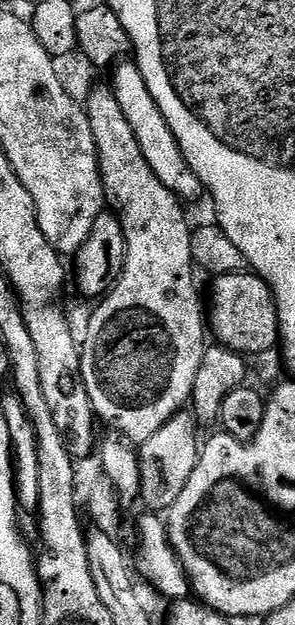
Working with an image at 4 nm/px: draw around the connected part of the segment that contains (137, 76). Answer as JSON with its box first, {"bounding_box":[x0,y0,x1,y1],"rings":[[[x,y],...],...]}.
{"bounding_box":[108,61,204,201],"rings":[[[123,61],[113,68],[112,74],[114,76],[108,79],[108,86],[116,93],[116,102],[119,103],[120,110],[124,112],[124,117],[136,136],[136,142],[140,145],[140,153],[144,153],[144,161],[152,165],[152,173],[160,177],[160,185],[167,187],[182,201],[200,198],[204,195],[200,177],[192,173],[174,134],[168,129],[168,123],[164,121],[164,115],[160,113],[160,107],[153,100],[152,93],[148,93],[148,85],[140,73],[137,62]]]}

